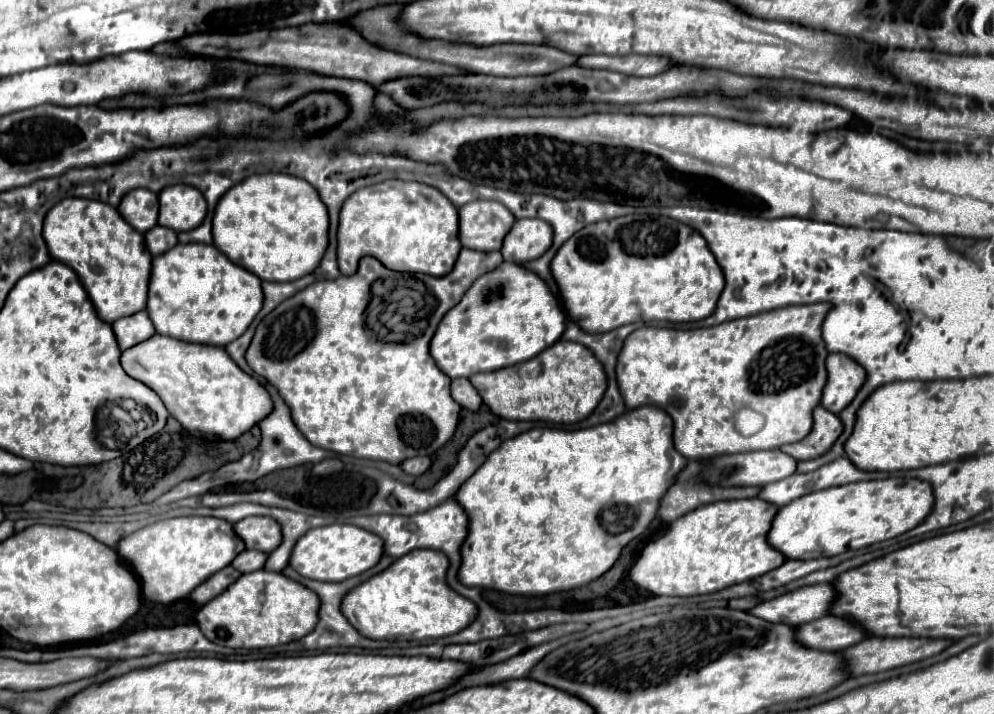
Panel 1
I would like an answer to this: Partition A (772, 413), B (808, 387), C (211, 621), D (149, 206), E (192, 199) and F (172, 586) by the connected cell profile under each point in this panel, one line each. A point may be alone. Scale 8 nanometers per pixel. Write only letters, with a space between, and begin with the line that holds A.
A B
C
D
E
F

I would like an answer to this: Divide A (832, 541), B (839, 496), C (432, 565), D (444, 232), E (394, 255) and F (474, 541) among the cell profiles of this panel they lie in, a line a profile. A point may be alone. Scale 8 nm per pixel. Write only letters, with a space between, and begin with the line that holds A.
A B
C
D E
F

